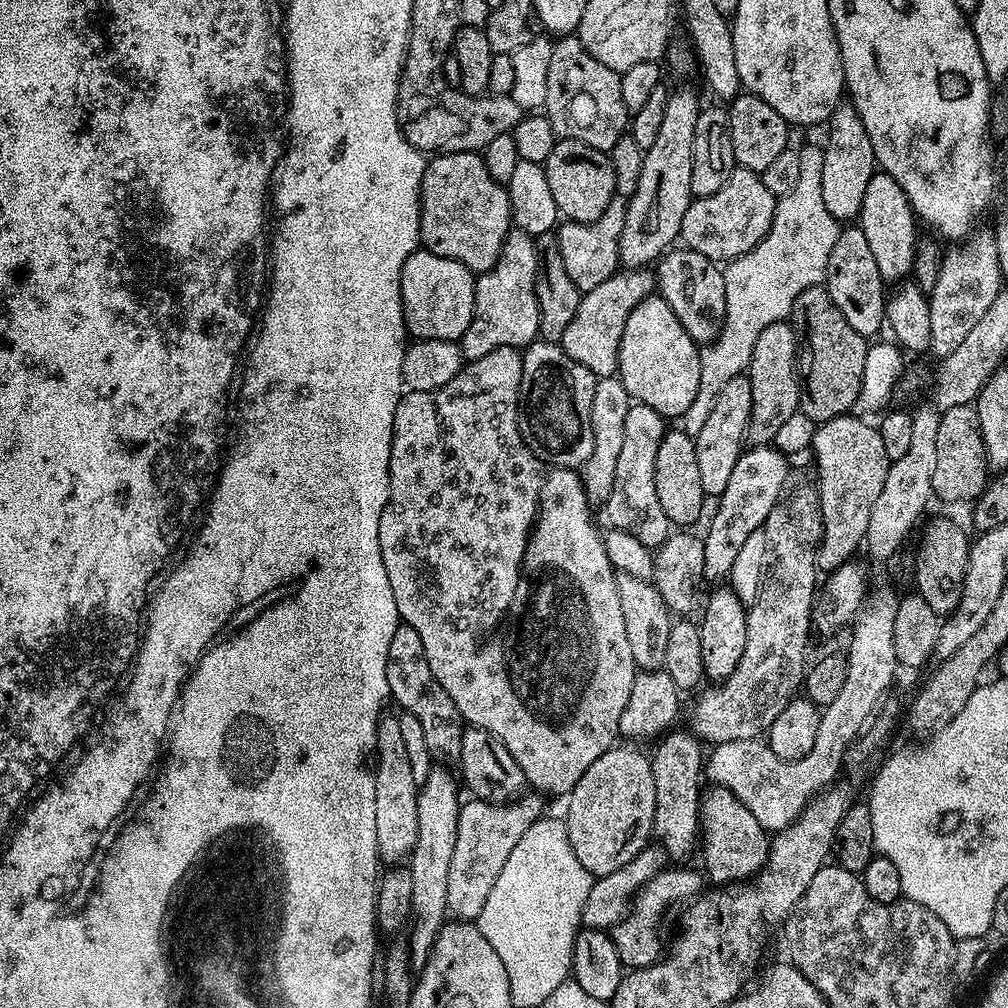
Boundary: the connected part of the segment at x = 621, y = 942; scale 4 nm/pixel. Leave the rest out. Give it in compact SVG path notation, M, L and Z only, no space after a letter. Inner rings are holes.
M670 868L662 870L636 893L628 915L610 930L612 941L618 950L618 958L625 969L657 964L666 952L664 936L671 934L672 927L681 923L688 905L705 891L706 880L700 872L698 874L692 868Z

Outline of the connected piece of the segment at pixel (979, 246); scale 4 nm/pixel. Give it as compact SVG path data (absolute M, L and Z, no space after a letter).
M981 227L967 238L943 253L940 262L938 282L927 293L930 310L930 342L928 352L943 358L954 354L958 346L970 335L970 330L990 310L990 302L998 298L1002 291L1002 273L1000 271L998 251L995 246L995 234L991 227Z

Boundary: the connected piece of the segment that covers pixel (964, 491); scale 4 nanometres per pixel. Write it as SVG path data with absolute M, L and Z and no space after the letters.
M963 404L943 409L938 422L938 462L934 465L932 483L935 499L948 504L975 502L983 494L989 479L986 446L982 442L982 426L978 426L975 407Z

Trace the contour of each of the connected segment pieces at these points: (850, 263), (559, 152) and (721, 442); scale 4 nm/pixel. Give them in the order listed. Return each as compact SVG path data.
M858 226L845 227L838 234L838 242L834 242L834 250L830 250L826 287L834 306L842 310L842 318L850 322L858 334L865 338L876 338L880 327L884 328L886 281L878 274L878 266L874 263L874 254L866 242L866 234Z
M557 139L554 150L550 150L550 158L546 158L543 165L546 182L564 220L594 222L594 218L602 218L602 210L610 206L616 195L614 166L609 153L594 150L594 146L586 146L586 142Z
M747 375L735 376L722 386L722 394L710 410L710 418L700 424L698 434L694 437L698 450L698 471L702 477L702 490L705 497L718 498L730 482L730 473L734 462L738 462L741 452L746 448L746 433L750 422L750 382Z

